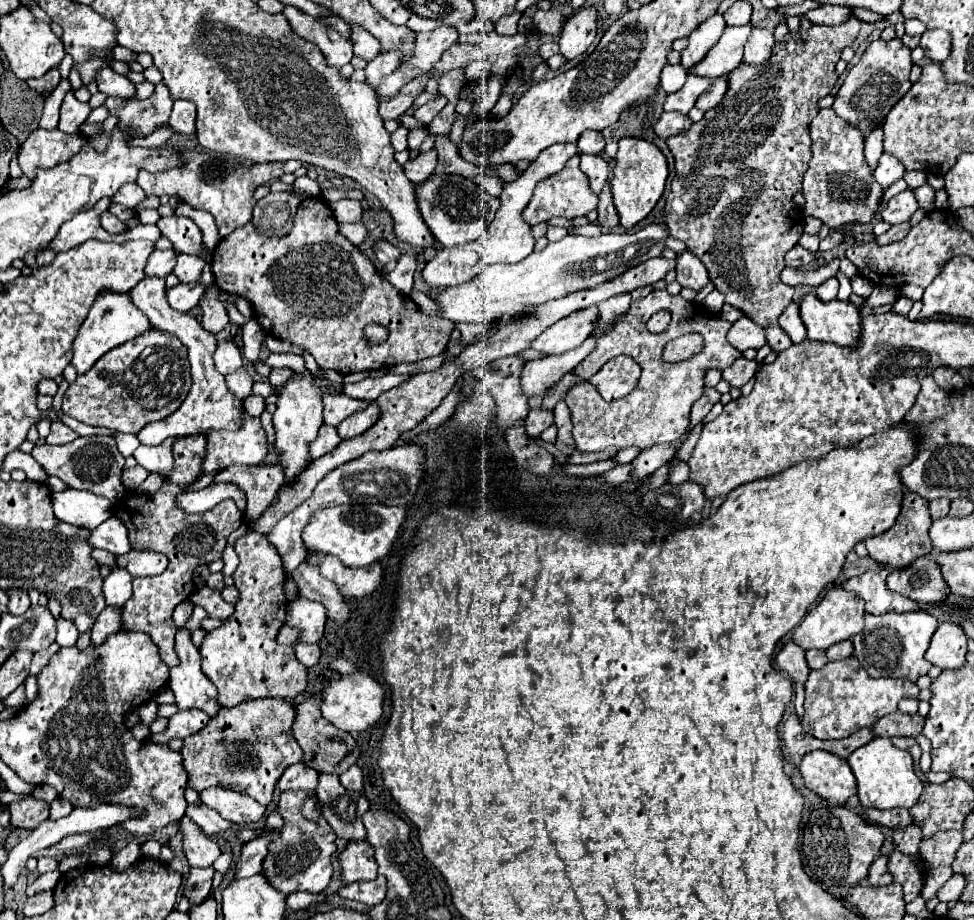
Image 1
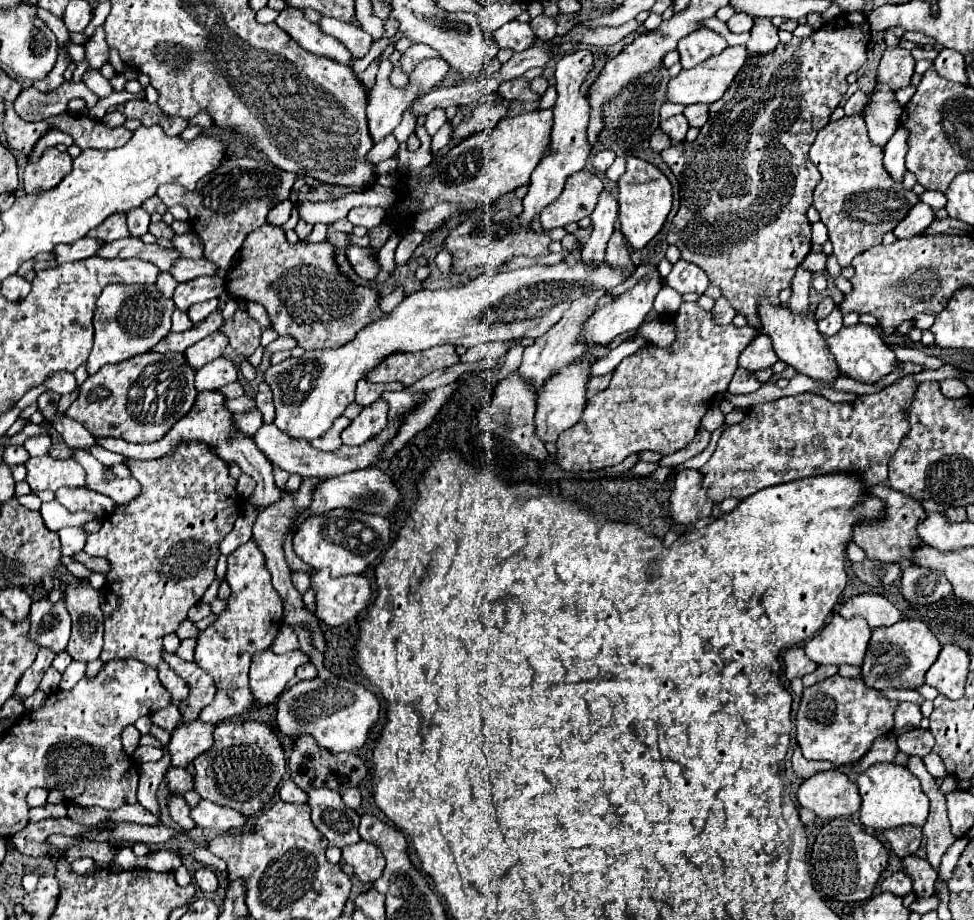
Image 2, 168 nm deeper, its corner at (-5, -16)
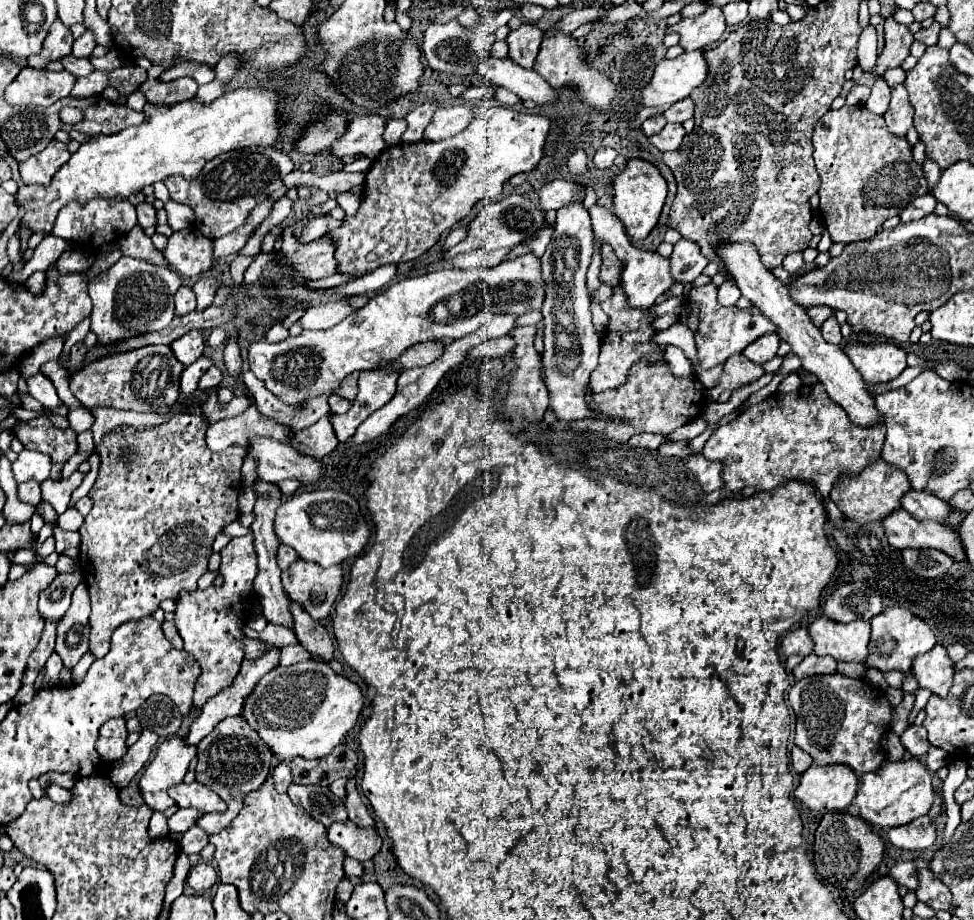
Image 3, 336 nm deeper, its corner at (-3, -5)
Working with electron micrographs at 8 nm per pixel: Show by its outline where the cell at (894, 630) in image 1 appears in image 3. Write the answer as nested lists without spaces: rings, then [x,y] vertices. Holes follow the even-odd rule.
[[[888,607],[882,613],[878,613],[876,617],[872,617],[870,623],[872,623],[872,637],[870,637],[870,645],[868,645],[868,661],[866,663],[880,671],[894,669],[894,671],[910,673],[912,661],[916,659],[916,655],[922,655],[936,645],[936,637],[930,631],[930,627],[920,617],[910,613],[908,609]]]

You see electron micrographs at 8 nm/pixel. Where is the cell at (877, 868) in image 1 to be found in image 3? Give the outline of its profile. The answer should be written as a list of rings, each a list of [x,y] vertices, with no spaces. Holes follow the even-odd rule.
[[[900,861],[890,869],[890,877],[898,883],[908,887],[910,891],[916,891],[918,885],[918,877],[916,877],[916,867],[912,861]]]

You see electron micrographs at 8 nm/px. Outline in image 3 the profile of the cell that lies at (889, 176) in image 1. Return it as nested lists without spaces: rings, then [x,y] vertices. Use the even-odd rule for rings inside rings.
[[[904,85],[894,87],[888,113],[884,113],[888,131],[898,137],[904,137],[908,133],[908,129],[912,127],[912,117],[914,117],[914,109],[908,101],[908,91],[904,89]]]

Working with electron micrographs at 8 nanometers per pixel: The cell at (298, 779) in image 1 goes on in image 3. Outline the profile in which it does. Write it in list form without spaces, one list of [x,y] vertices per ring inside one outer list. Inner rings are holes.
[[[280,763],[274,771],[272,771],[272,779],[274,779],[274,787],[278,793],[286,793],[290,783],[292,783],[292,775],[290,775],[290,767],[288,763]]]

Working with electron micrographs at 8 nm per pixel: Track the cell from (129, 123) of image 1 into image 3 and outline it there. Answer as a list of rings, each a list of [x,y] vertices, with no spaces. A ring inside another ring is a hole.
[[[182,77],[170,83],[162,83],[162,81],[144,81],[144,85],[140,85],[140,91],[146,95],[146,101],[150,105],[176,105],[182,101],[188,101],[196,95],[196,81],[190,77]]]

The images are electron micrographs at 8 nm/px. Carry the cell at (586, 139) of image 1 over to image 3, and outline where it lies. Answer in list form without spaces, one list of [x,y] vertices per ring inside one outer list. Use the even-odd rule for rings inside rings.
[[[600,147],[596,153],[594,153],[594,165],[598,169],[608,169],[612,167],[612,161],[616,159],[616,151],[612,147]]]

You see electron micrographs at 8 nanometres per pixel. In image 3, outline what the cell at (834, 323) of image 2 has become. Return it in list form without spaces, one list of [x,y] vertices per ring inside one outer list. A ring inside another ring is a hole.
[[[834,315],[828,317],[828,321],[824,321],[824,325],[822,325],[820,331],[822,331],[822,337],[824,337],[828,343],[840,345],[840,341],[842,341],[842,333],[840,333],[840,325],[838,325],[838,321],[836,321]]]

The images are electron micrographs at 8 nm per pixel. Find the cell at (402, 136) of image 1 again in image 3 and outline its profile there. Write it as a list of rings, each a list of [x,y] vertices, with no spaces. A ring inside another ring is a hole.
[[[362,157],[362,159],[354,161],[354,163],[348,163],[348,165],[344,167],[344,171],[348,171],[348,173],[366,173],[366,171],[370,169],[370,165],[372,165],[372,159]]]

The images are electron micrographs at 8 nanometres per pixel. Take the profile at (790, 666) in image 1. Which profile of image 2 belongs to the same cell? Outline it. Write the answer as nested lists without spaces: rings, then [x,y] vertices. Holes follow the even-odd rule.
[[[794,646],[794,648],[786,650],[786,654],[784,654],[784,666],[786,666],[784,672],[786,672],[788,680],[792,680],[796,676],[802,678],[804,674],[810,674],[810,672],[814,672],[818,668],[818,664],[812,662],[806,656],[806,652],[804,652],[802,646]]]

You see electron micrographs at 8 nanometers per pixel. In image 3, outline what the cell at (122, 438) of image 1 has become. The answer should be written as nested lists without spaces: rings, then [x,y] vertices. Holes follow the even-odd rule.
[[[38,373],[28,379],[28,393],[48,409],[56,409],[62,405],[60,397],[56,393],[56,387],[44,373]]]

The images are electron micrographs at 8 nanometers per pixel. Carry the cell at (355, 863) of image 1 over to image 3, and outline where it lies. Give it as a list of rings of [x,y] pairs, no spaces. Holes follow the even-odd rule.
[[[350,821],[332,825],[328,829],[328,839],[332,845],[340,847],[348,857],[354,857],[360,863],[372,859],[382,847],[382,837],[376,833],[376,829],[364,829],[352,825]]]

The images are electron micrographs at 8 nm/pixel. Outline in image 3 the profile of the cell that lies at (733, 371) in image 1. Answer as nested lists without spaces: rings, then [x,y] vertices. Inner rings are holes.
[[[742,353],[740,355],[732,355],[724,363],[724,373],[722,373],[720,383],[708,391],[708,399],[716,401],[722,391],[726,391],[726,389],[734,391],[734,389],[738,389],[738,387],[742,387],[742,385],[746,385],[750,381],[756,381],[762,373],[764,373],[762,365],[748,361]]]

